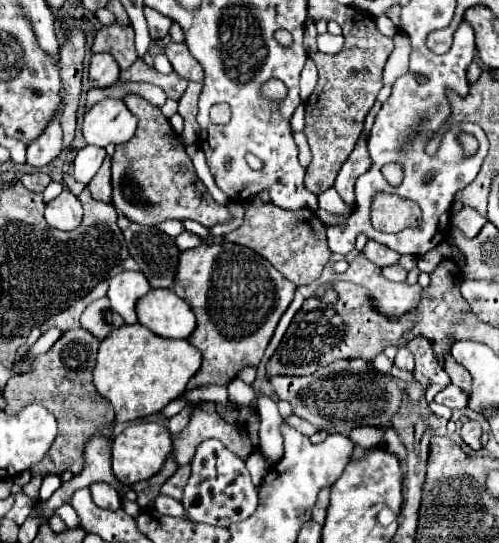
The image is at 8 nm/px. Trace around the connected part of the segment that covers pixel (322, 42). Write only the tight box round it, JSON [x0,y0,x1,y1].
[317,33,343,55]

